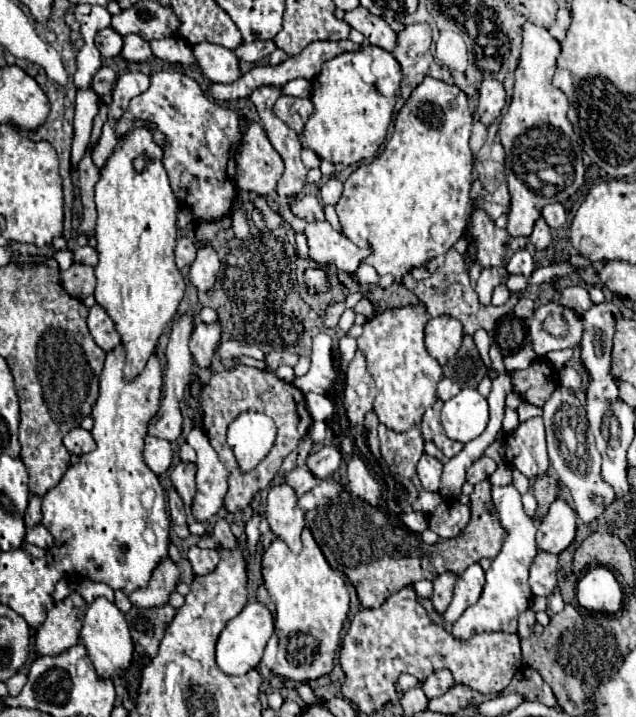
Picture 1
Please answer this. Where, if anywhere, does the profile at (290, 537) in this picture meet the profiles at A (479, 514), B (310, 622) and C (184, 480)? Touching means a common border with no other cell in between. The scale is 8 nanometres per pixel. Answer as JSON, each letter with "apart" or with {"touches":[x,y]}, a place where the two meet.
{"A":{"touches":[304,519]},"B":{"touches":[289,547]},"C":"apart"}

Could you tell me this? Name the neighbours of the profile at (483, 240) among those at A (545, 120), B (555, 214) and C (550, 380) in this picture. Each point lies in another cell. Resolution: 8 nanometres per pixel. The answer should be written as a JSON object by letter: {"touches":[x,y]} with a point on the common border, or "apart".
{"A":{"touches":[509,233]},"B":"apart","C":"apart"}

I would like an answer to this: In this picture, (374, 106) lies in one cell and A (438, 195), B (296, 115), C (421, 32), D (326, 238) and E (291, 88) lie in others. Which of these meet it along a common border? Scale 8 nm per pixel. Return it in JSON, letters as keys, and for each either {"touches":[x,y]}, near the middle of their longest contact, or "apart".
{"A":{"touches":[367,160]},"B":{"touches":[310,115]},"C":{"touches":[400,69]},"D":"apart","E":{"touches":[310,88]}}

